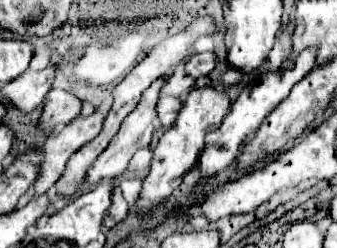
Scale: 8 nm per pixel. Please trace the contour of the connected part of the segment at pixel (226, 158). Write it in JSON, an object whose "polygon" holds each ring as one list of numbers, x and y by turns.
{"polygon":[[310,48,310,50,302,50,302,54,296,56,296,62,294,62,294,68,278,68,278,70,268,70,258,82,254,82,250,86,250,94,246,96,246,90,236,98,236,102,232,104,228,116,224,118,222,126,214,132,210,132,206,136,206,148,200,156,200,172,202,172,202,180,206,180,208,176,212,174,218,174,220,170,224,170,238,154,238,146,240,142,250,134,250,132,256,132,262,124,262,120,290,94,290,88,300,82,312,68,316,68,316,56,318,56,318,50,316,48]]}

